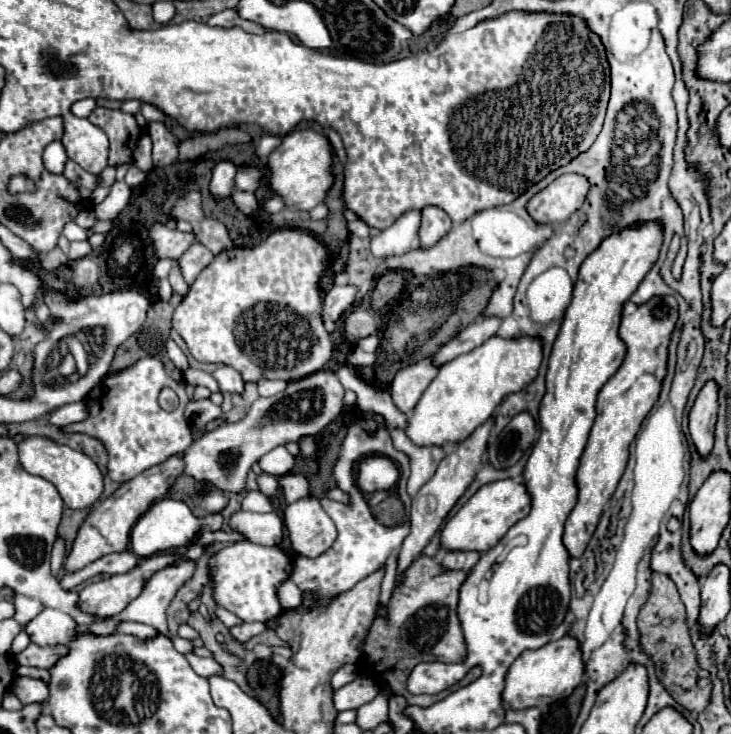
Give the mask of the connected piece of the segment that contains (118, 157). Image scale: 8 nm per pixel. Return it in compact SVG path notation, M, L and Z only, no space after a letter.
M95 108L89 114L89 120L99 126L109 142L109 164L119 166L123 162L133 160L133 150L137 140L143 134L143 128L137 126L133 114L125 114L121 110L107 110L107 108Z

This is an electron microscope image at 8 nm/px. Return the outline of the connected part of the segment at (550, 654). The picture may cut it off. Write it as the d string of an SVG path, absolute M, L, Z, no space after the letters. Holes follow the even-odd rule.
M565 634L561 640L549 642L549 644L541 646L539 650L521 654L511 664L509 674L505 678L503 702L509 704L511 708L523 710L523 708L537 706L539 702L543 702L543 698L547 698L547 700L565 698L573 692L575 686L581 684L583 672L585 672L585 660L583 660L583 652L581 652L581 642L575 636ZM549 694L555 694L555 696L549 696Z

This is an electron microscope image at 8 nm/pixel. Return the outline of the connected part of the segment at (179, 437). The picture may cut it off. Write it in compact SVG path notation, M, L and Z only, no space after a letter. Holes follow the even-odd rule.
M147 356L137 360L135 364L107 374L101 384L97 384L87 394L87 418L83 422L73 422L61 428L65 434L87 434L97 438L109 452L109 476L115 482L125 482L135 474L167 460L171 454L183 452L191 446L193 438L189 432L189 424L185 420L185 406L189 404L189 396L185 392L185 382L173 380L167 376L159 358ZM161 388L173 388L179 396L179 406L173 412L165 412L157 404L157 392Z

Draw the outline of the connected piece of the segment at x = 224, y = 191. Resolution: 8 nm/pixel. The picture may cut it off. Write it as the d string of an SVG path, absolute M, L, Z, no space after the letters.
M221 160L217 162L217 166L213 168L213 178L209 184L211 194L219 200L231 194L233 188L233 180L235 180L235 164L231 160Z

